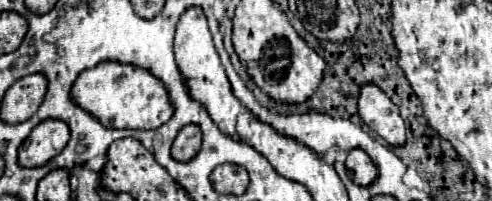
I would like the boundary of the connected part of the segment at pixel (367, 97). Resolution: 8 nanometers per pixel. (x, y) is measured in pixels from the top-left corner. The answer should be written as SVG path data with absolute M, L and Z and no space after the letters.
M364 86L358 100L358 112L362 122L380 134L390 146L404 146L406 144L406 124L400 118L396 104L378 88L378 86Z

